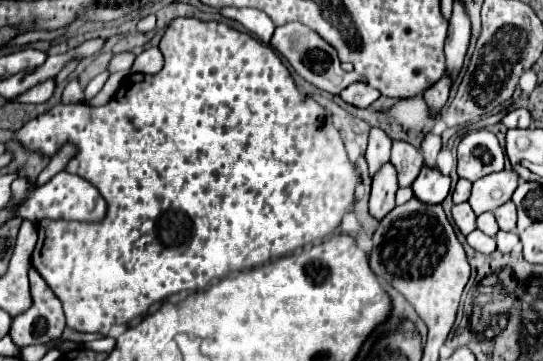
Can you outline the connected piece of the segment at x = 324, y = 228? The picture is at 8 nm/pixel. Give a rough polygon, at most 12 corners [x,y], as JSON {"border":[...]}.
{"border":[[176,17],[156,75],[16,131],[66,325],[324,241],[358,167],[282,59]]}

